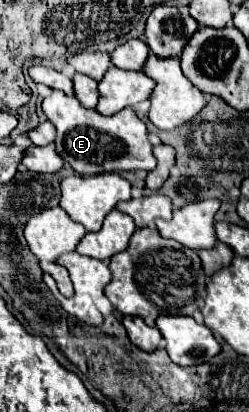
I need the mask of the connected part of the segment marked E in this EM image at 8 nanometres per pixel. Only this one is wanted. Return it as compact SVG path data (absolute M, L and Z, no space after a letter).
M52 91L50 97L44 97L42 109L50 123L56 127L56 151L76 173L98 175L136 169L152 171L156 167L152 145L146 135L146 125L130 107L118 111L116 115L104 117L94 109L84 109L78 99L64 95L62 91Z

